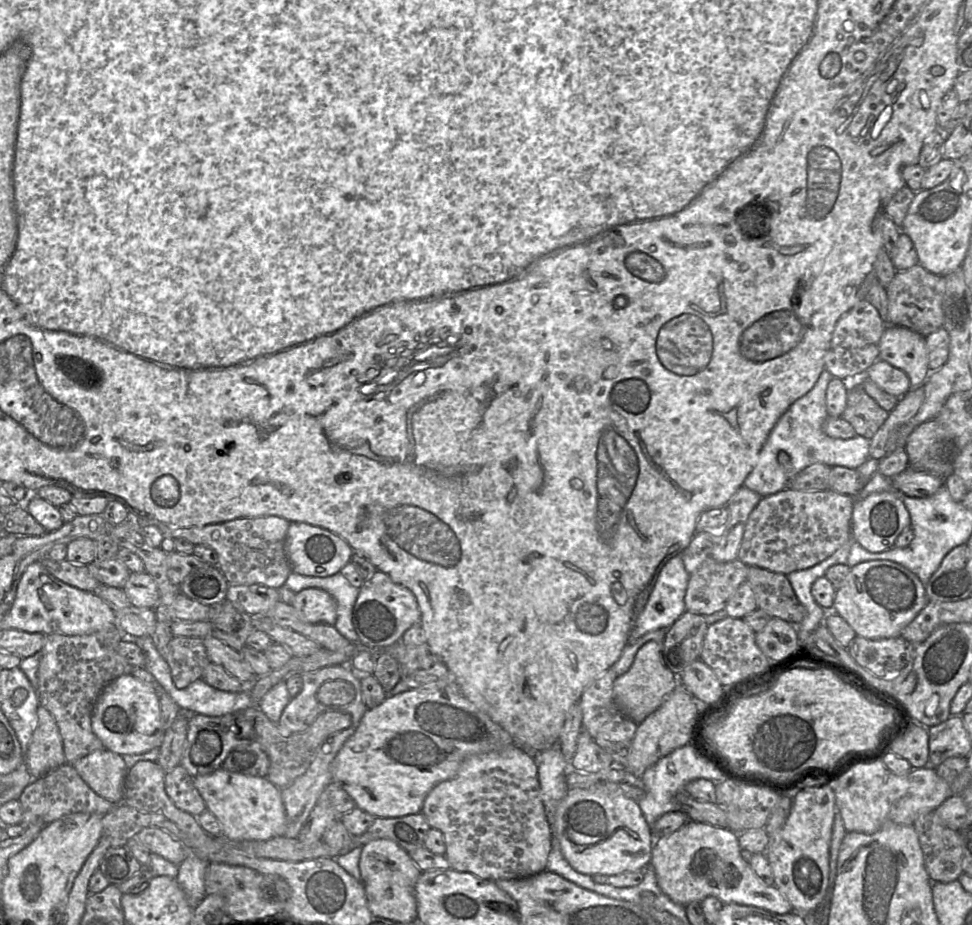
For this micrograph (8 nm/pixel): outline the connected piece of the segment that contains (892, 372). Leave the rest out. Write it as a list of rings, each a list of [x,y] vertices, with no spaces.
[[[881,359],[869,367],[865,376],[879,388],[897,398],[903,397],[911,390],[907,374]]]

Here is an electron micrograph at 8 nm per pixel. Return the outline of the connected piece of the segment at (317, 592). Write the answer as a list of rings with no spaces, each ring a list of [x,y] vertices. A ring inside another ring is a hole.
[[[307,588],[295,593],[290,605],[305,622],[327,625],[334,625],[336,622],[336,601],[322,589]]]

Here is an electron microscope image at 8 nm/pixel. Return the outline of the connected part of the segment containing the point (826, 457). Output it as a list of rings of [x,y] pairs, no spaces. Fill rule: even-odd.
[[[824,369],[814,387],[793,402],[778,419],[759,452],[754,468],[743,483],[746,488],[766,497],[786,489],[800,471],[812,464],[823,463],[829,467],[857,469],[870,457],[871,439],[859,435],[850,439],[833,438],[823,431],[828,418],[826,389],[832,378],[833,375]]]

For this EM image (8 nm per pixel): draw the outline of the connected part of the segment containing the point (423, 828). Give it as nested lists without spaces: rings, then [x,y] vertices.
[[[421,812],[394,818],[376,817],[365,833],[353,837],[350,851],[356,847],[362,847],[372,840],[389,839],[407,853],[411,853],[424,845],[426,834],[430,829]]]

